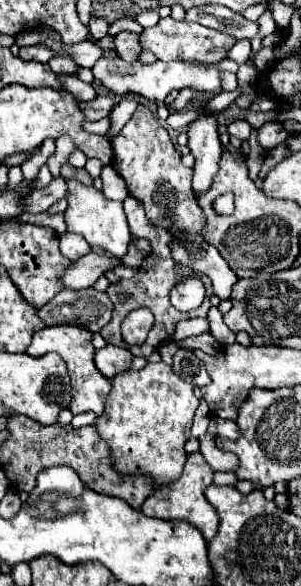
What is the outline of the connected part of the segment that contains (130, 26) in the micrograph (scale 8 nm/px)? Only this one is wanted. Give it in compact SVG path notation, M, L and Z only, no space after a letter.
M125 17L125 19L117 19L117 21L111 25L109 35L113 35L113 37L115 37L119 31L135 31L135 33L141 33L141 31L143 31L143 27L141 27L135 19Z

